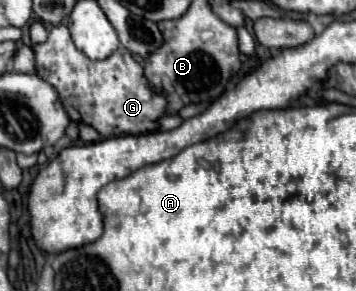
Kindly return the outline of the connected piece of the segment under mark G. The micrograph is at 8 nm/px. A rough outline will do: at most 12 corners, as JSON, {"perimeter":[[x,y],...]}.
{"perimeter":[[67,26],[33,44],[73,122],[147,134],[167,112],[127,48],[79,52]]}

